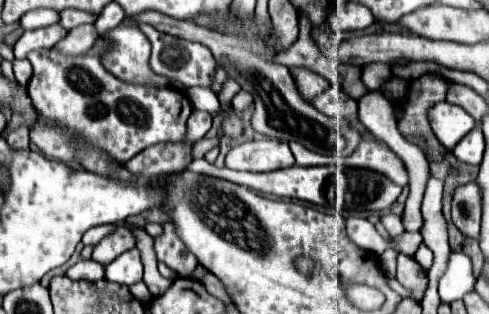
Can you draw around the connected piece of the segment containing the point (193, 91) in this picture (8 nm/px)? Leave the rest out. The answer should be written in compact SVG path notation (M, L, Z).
M198 86L198 88L188 88L186 94L188 94L194 110L218 112L218 104L220 104L220 102L218 102L218 98L216 98L216 94L214 94L212 90Z

